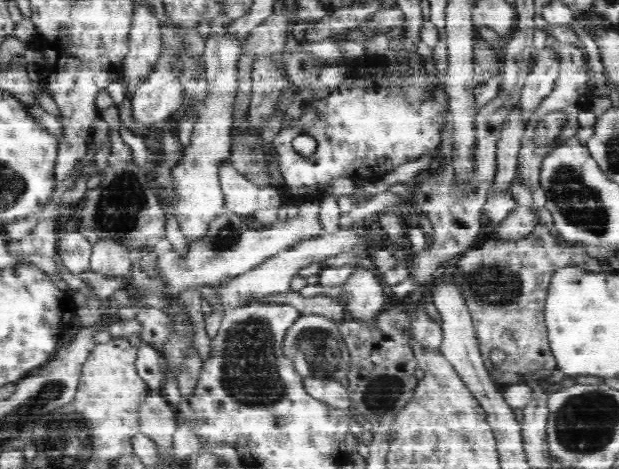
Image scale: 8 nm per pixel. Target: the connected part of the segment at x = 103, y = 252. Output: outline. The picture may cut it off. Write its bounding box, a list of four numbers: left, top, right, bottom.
[89,240,134,277]

